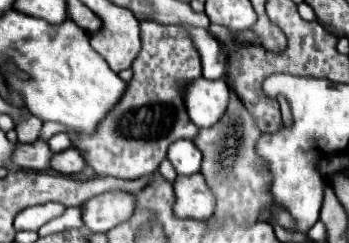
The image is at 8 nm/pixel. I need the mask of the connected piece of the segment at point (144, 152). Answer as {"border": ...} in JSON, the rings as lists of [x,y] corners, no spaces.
{"border":[[[140,21],[140,37],[142,37],[142,51],[132,63],[132,79],[126,85],[126,93],[122,101],[102,119],[102,125],[90,137],[76,137],[74,147],[82,151],[84,161],[88,167],[94,169],[96,175],[110,175],[118,179],[140,179],[158,171],[162,159],[166,159],[166,149],[170,143],[178,139],[194,139],[198,127],[190,121],[184,101],[182,101],[182,87],[190,79],[198,79],[200,71],[200,55],[194,49],[194,41],[186,29],[178,25],[158,25],[156,21]]]}

